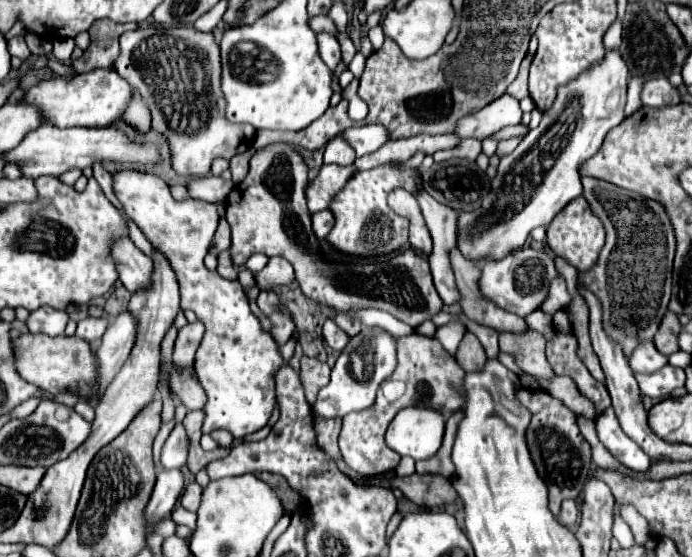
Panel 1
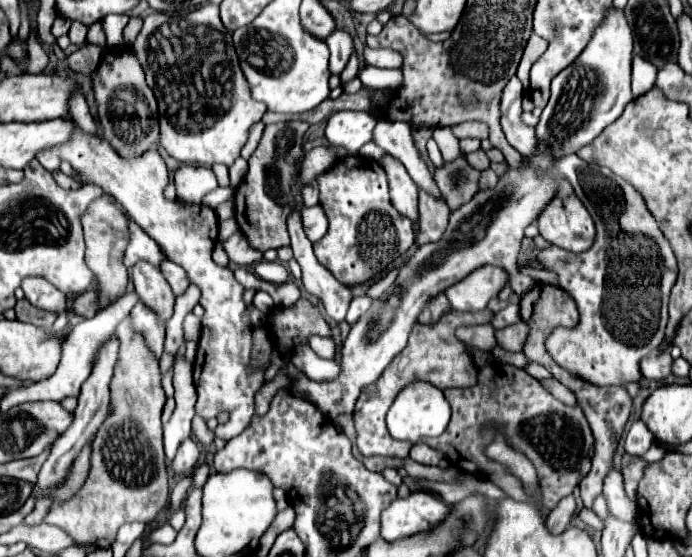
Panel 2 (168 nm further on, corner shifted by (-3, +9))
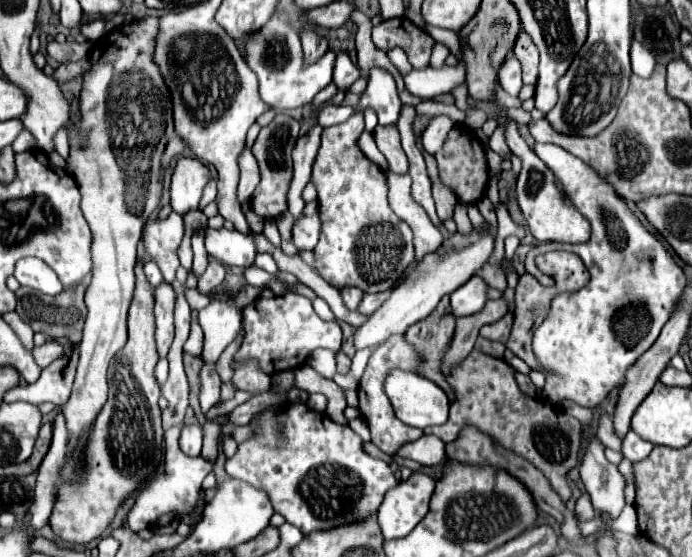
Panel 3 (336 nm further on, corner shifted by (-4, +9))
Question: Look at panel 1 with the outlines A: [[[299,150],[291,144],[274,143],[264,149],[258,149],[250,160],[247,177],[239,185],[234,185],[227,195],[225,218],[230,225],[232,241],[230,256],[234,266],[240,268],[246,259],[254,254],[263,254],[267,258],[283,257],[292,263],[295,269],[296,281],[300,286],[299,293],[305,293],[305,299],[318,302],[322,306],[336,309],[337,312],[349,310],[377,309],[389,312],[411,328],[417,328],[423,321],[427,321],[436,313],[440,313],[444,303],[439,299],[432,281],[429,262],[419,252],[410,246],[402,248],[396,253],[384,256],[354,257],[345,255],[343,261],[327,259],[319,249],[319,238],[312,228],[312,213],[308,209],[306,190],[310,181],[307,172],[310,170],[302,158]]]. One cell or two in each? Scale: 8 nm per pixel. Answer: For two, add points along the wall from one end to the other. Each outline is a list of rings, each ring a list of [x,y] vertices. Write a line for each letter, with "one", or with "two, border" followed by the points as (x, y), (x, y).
A: one

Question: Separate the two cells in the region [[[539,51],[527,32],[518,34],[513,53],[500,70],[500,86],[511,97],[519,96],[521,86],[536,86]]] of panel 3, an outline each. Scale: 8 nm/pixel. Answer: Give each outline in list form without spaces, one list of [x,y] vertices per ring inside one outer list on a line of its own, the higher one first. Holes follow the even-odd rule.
[[[522,31],[518,34],[518,41],[515,41],[513,50],[514,56],[522,66],[523,84],[536,86],[538,79],[539,51],[537,45],[527,32]]]
[[[510,53],[510,57],[506,63],[503,64],[499,74],[500,86],[511,97],[519,96],[522,81],[522,66],[520,66],[519,60],[514,56],[514,53]]]

